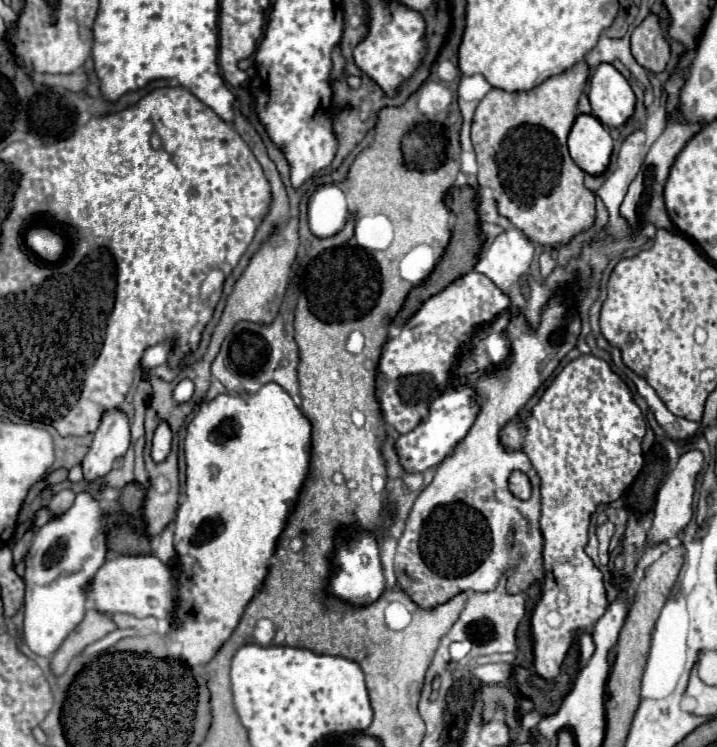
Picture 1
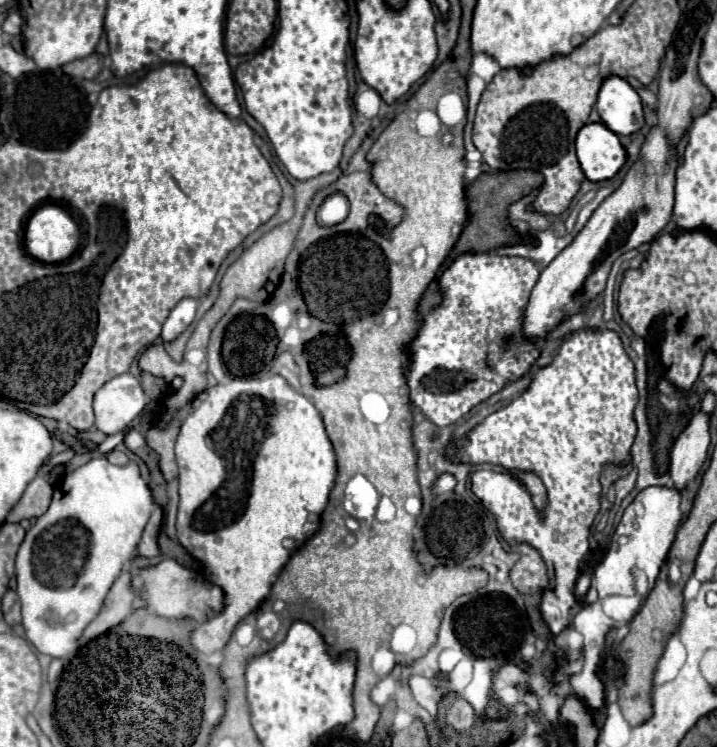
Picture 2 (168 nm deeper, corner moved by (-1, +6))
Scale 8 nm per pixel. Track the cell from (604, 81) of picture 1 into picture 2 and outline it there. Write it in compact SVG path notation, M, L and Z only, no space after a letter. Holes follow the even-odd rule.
M607 76L595 104L603 124L615 134L633 134L643 126L643 106L635 88L619 76Z

